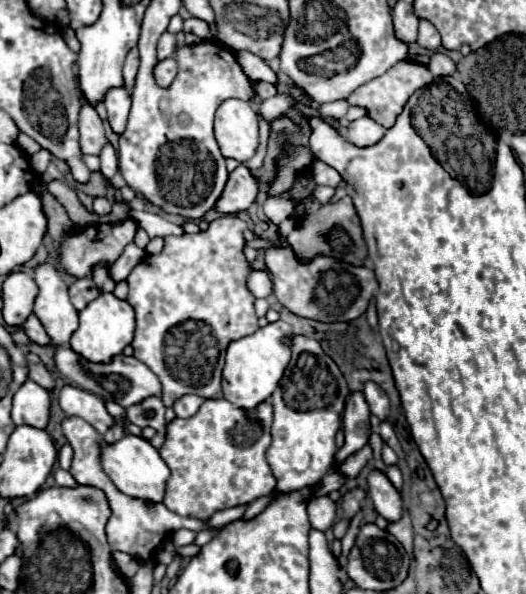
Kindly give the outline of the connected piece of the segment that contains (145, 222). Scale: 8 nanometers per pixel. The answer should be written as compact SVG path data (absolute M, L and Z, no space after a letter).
M131 210L131 212L129 212L129 218L131 218L131 220L137 220L137 226L141 226L141 228L149 234L149 238L153 238L153 236L163 236L163 238L165 238L165 236L169 236L169 234L175 234L175 236L183 234L181 226L169 222L167 218L163 218L161 214L155 214L155 212Z

